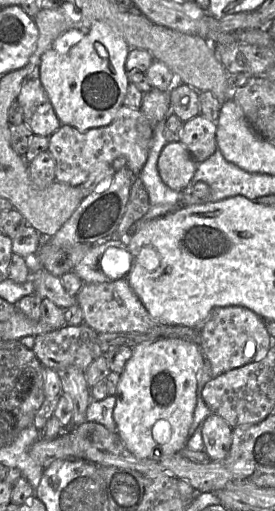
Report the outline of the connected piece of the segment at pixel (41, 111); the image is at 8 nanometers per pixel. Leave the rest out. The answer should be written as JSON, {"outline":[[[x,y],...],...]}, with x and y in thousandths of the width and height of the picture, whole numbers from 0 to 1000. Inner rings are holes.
{"outline":[[[145,129],[84,157],[58,192],[84,215],[84,241],[124,264],[185,266],[218,247],[145,153]]]}

